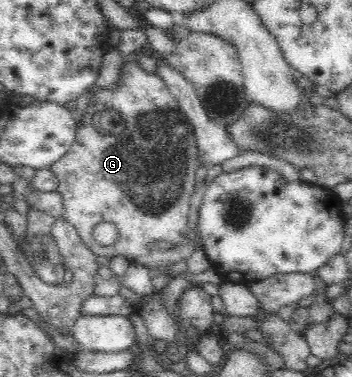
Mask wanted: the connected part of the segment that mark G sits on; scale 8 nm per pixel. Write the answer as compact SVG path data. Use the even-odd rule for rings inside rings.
M126 60L125 67L120 76L121 86L117 89L115 89L114 86L101 89L97 94L90 97L90 101L86 107L86 113L84 114L81 123L79 123L76 128L75 142L57 162L53 163L53 166L50 168L50 170L54 172L55 177L57 177L57 181L59 181L59 188L57 188L56 192L63 197L65 214L63 214L62 218L69 222L69 224L75 226L77 233L79 233L79 237L81 237L81 241L83 241L85 246L96 254L98 259L101 256L111 258L115 255L123 255L129 261L146 266L149 270L172 267L176 271L183 268L187 258L189 258L196 249L196 246L188 240L189 229L187 226L187 219L190 211L189 200L191 199L192 194L195 194L196 171L200 165L194 129L188 121L186 114L181 112L175 97L169 93L167 85L163 83L163 79L161 79L157 73L148 74L139 64ZM99 222L112 222L117 227L119 238L117 238L117 240L110 246L100 246L92 236L94 228ZM160 241L167 242L173 248L158 250L158 248L156 248L156 243Z

